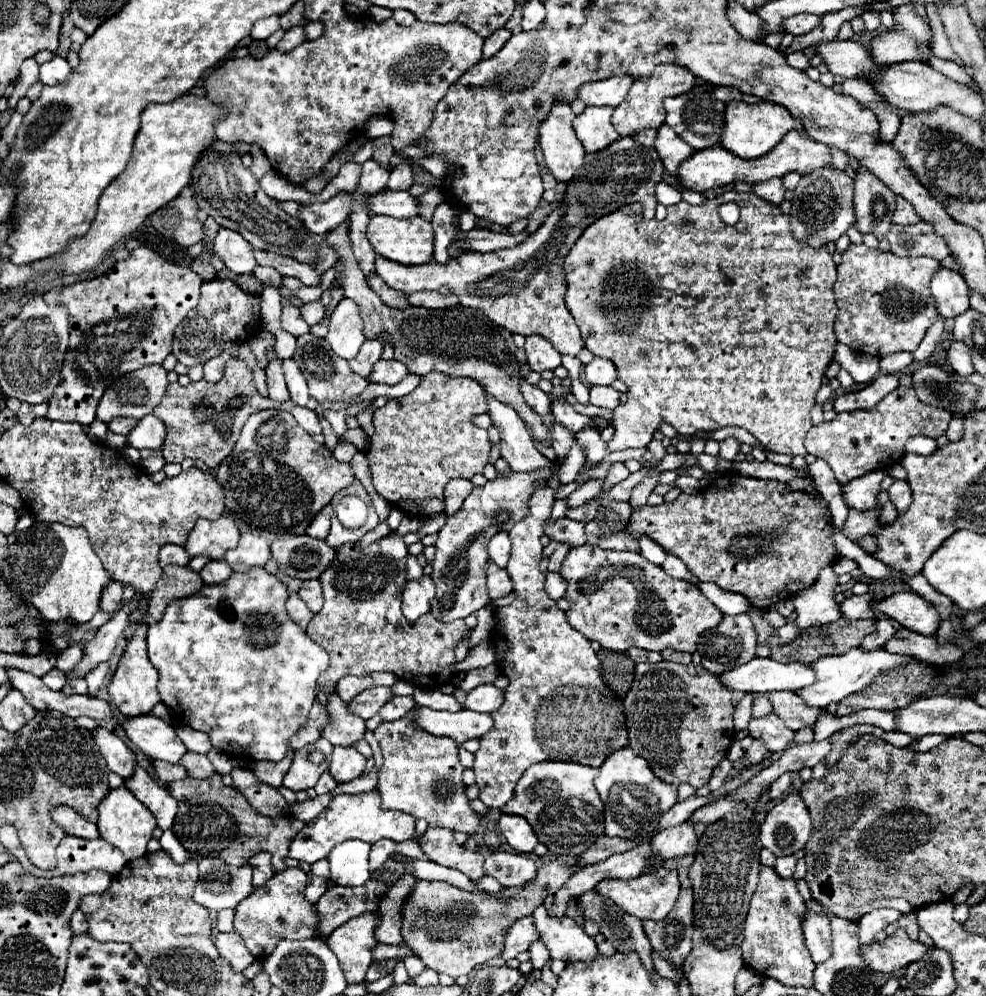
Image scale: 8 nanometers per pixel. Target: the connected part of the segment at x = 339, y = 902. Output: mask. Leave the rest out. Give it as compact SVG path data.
M370 879L360 887L330 887L318 901L318 935L328 937L336 927L346 921L360 917L364 913L374 913L382 895L386 895L390 885Z

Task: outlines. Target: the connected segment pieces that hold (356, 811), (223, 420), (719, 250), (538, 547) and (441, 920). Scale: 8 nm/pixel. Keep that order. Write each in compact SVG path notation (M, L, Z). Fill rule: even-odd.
M376 791L370 793L358 793L358 795L336 795L330 805L314 817L310 823L304 825L304 829L294 837L290 845L290 857L306 863L314 863L318 859L328 857L328 853L344 841L360 839L368 843L376 843L380 839L392 839L392 841L406 841L414 837L414 817L400 811L382 811L380 809L380 795Z
M230 359L226 363L224 377L216 385L204 379L186 387L180 383L170 383L162 403L158 409L154 409L154 415L166 425L166 441L162 445L166 463L182 463L186 457L190 457L202 459L210 469L216 469L220 461L230 455L246 419L262 409L290 411L294 417L298 417L300 427L304 427L308 433L322 433L320 419L308 407L298 407L296 403L278 403L270 397L262 397L252 383L252 371L238 359Z
M726 191L722 195L716 195L714 199L708 199L700 207L692 207L686 201L670 205L668 217L662 221L658 219L644 221L640 203L624 205L618 211L600 217L580 235L580 239L574 243L574 247L564 259L564 269L568 281L566 307L570 309L572 317L576 319L576 325L580 327L586 349L590 349L596 357L610 359L618 369L618 379L622 379L628 385L628 401L614 409L612 425L616 427L616 435L608 443L610 451L648 445L652 433L658 429L658 423L668 421L682 435L694 435L700 429L714 431L720 427L734 425L750 431L760 441L762 447L774 453L788 453L792 457L806 455L804 437L812 427L810 409L814 407L816 391L820 389L822 377L834 359L834 347L838 343L832 329L836 321L836 305L832 293L832 285L836 281L836 265L826 247L816 249L808 247L804 241L794 239L790 231L790 217L784 215L778 205L760 199L754 191L750 193ZM726 201L734 201L740 207L740 219L732 227L726 225L718 215L718 207Z
M560 487L554 489L542 489L540 493L534 493L530 497L530 513L524 521L516 523L508 535L512 539L512 553L508 561L508 573L514 581L516 599L508 607L500 607L494 613L494 631L490 637L490 643L496 647L496 663L502 669L502 673L510 679L508 689L504 691L504 703L498 711L492 713L494 717L494 729L490 729L480 739L480 749L476 751L474 761L474 773L476 773L476 785L480 787L480 801L484 801L488 807L500 809L504 803L512 799L512 791L522 777L522 773L538 763L538 761L576 761L592 767L600 767L602 761L620 747L628 745L628 733L624 723L624 709L622 699L612 693L602 677L600 677L600 663L590 647L590 641L584 639L576 629L572 629L564 617L564 611L558 609L556 601L548 597L544 591L544 577L538 569L538 563L542 559L542 543L540 537L544 535L542 525L550 517L554 495ZM518 713L536 713L536 723L532 719L522 719Z
M550 861L538 867L536 877L528 885L516 889L502 889L500 893L466 891L446 881L416 881L412 889L412 905L402 911L402 937L406 945L418 955L426 967L446 973L450 977L468 975L474 967L484 965L488 959L498 957L504 947L504 929L512 921L532 915L536 907L544 903L548 895L554 895L572 873L582 865L566 865Z

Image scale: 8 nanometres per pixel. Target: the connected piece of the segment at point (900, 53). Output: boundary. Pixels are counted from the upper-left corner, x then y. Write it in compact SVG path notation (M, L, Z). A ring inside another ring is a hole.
M904 3L898 5L894 11L894 27L876 35L870 41L870 57L876 65L880 67L888 67L894 63L902 63L902 61L920 61L920 63L928 63L928 57L932 53L932 27L930 21L926 17L918 17L918 13L914 11L914 3Z

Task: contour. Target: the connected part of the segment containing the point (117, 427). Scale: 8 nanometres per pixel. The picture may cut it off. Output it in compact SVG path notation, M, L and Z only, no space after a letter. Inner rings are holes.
M132 417L112 419L112 421L108 423L108 431L112 431L112 433L120 433L120 435L128 435L136 423L138 423L138 421L132 419Z

